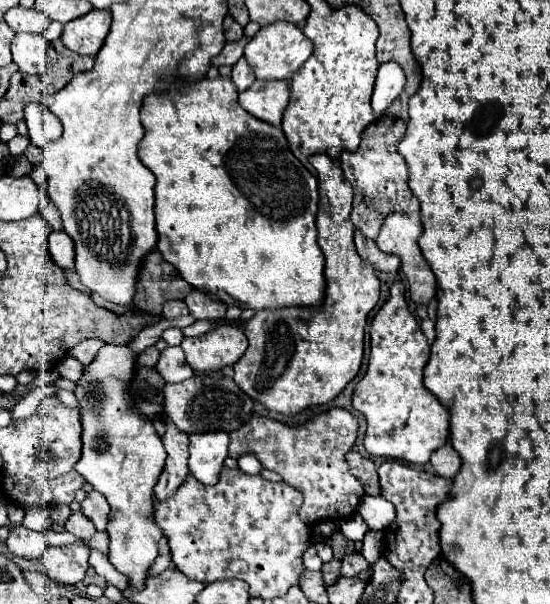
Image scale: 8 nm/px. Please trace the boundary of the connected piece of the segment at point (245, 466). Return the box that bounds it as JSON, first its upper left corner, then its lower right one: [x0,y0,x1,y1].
[239,455,263,475]

